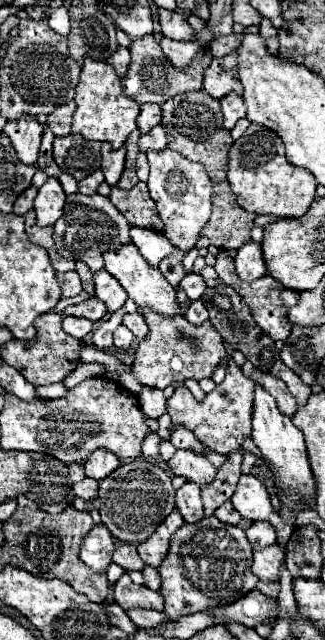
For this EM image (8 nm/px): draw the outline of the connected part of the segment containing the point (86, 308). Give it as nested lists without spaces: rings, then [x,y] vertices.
[[[89,297],[87,301],[77,303],[77,305],[71,305],[71,307],[65,309],[65,315],[83,317],[83,319],[89,319],[89,321],[99,321],[105,313],[107,313],[105,303],[99,301],[97,297]]]

